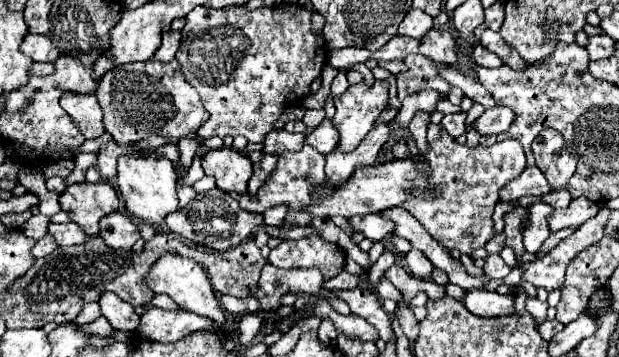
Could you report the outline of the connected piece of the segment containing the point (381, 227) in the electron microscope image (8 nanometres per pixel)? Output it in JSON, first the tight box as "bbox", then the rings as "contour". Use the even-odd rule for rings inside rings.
{"bbox":[350,213,394,241],"contour":[[[370,213],[370,215],[358,215],[350,219],[354,231],[362,231],[368,239],[372,241],[382,241],[386,237],[394,235],[394,225],[390,223],[390,219],[384,219],[378,213]]]}

